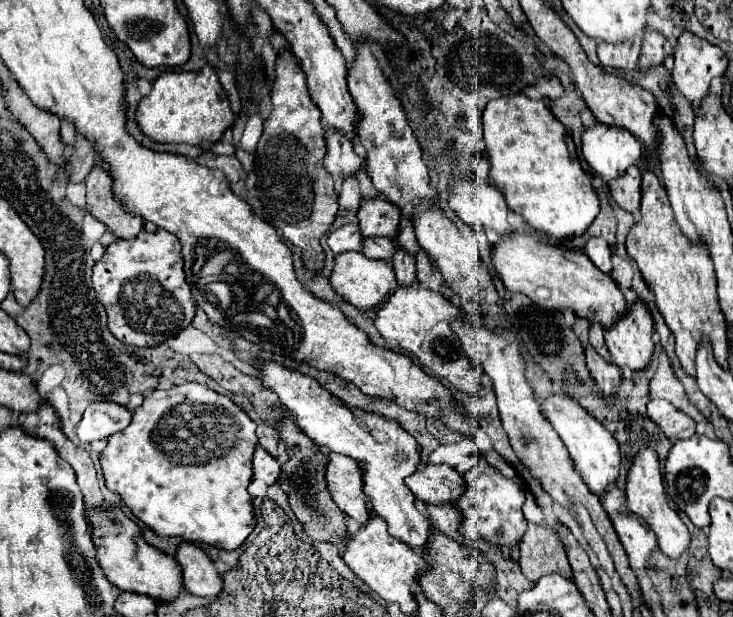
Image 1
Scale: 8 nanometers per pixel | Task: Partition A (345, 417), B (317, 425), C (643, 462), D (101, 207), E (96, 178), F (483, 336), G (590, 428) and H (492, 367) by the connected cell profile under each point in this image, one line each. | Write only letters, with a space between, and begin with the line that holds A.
A B
C
D E
F H
G

